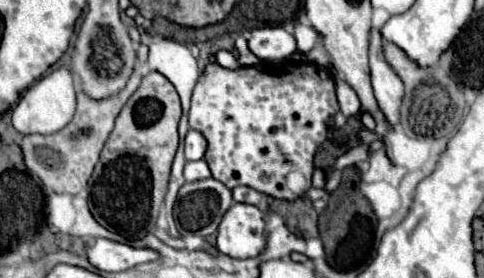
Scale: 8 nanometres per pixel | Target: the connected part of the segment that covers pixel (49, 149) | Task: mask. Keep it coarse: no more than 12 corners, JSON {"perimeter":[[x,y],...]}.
{"perimeter":[[78,89],[76,115],[52,135],[24,135],[26,167],[48,189],[86,189],[122,103]]}

